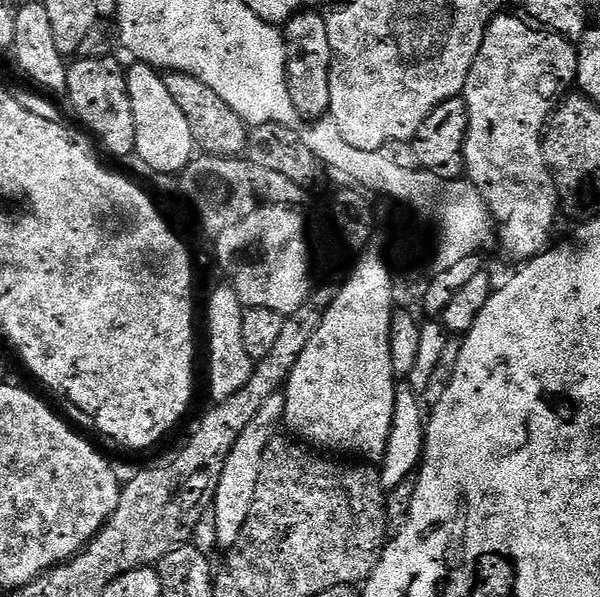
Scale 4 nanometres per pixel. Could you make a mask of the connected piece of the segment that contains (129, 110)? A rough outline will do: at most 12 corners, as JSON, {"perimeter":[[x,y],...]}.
{"perimeter":[[67,65],[66,98],[114,156],[136,149],[125,65]]}

